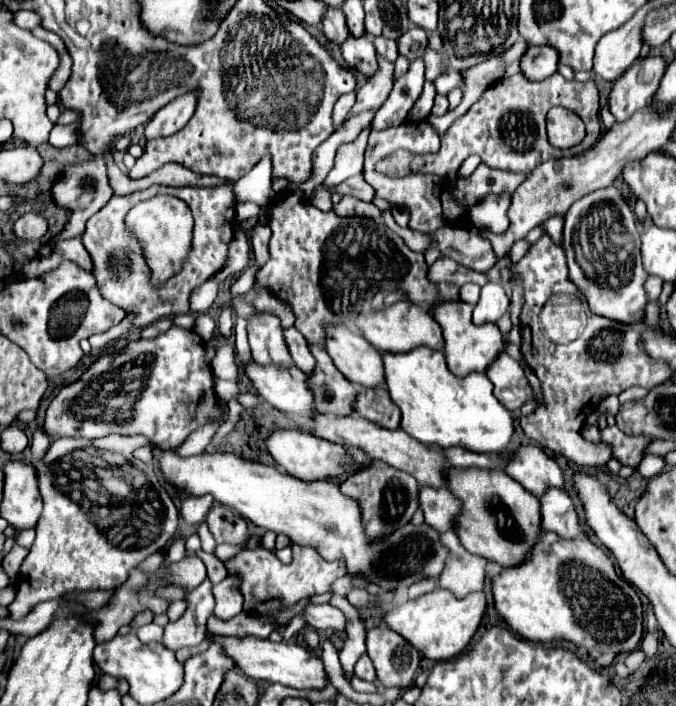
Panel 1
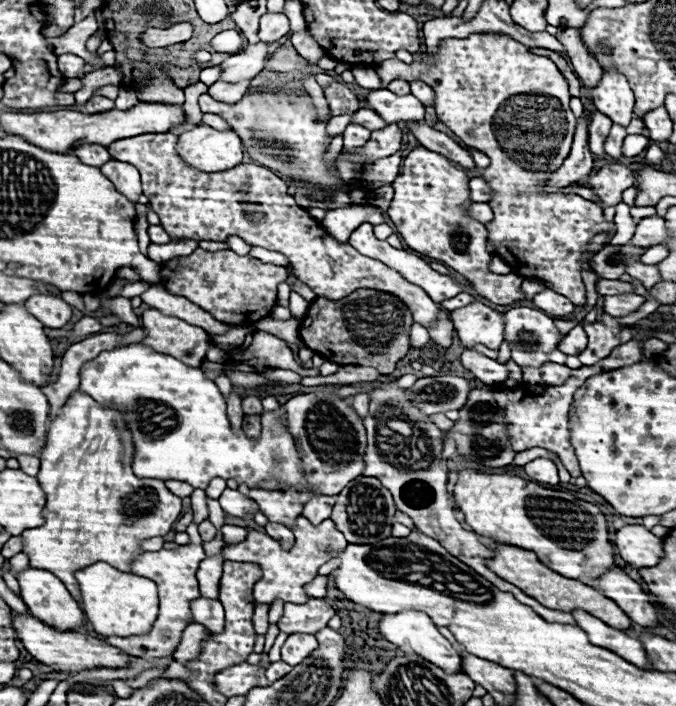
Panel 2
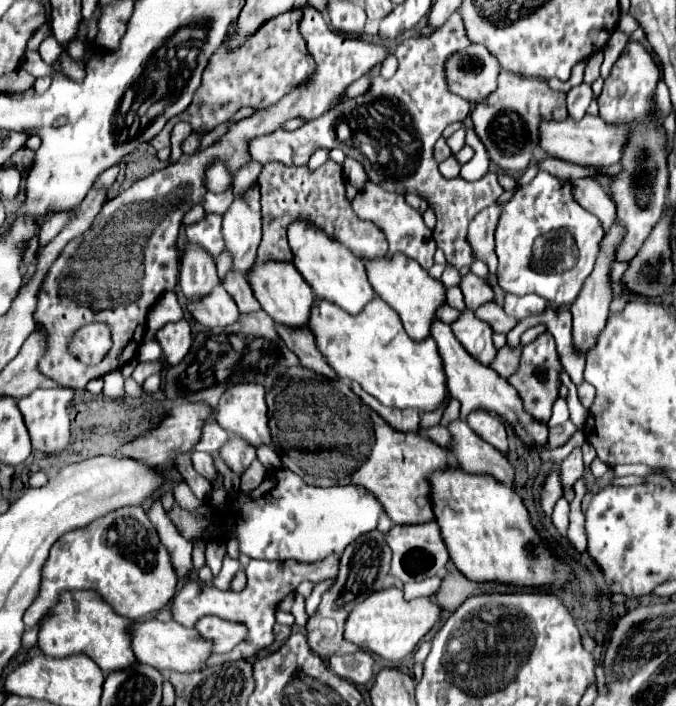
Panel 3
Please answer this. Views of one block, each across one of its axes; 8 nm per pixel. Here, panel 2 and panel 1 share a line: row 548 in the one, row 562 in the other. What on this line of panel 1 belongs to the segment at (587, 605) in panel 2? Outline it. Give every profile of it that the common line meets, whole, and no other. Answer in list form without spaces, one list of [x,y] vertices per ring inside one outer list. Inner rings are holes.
[[[456,468],[448,470],[448,490],[462,500],[464,508],[458,516],[458,536],[462,546],[504,568],[520,566],[542,534],[540,498],[524,490],[504,470]]]

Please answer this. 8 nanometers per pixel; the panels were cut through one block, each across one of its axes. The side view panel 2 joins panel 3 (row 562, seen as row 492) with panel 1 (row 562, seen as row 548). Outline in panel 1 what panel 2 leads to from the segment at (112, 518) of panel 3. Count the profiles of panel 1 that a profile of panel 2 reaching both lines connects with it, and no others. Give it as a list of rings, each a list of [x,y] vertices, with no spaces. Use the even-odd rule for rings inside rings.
[[[104,436],[94,440],[58,438],[40,460],[32,462],[44,510],[36,524],[36,540],[16,578],[18,590],[14,602],[8,606],[8,618],[20,620],[38,602],[56,600],[66,592],[114,590],[128,578],[132,568],[174,538],[180,514],[170,498],[166,482],[156,464],[144,464],[134,458],[134,450],[144,444],[148,444],[144,436]]]

